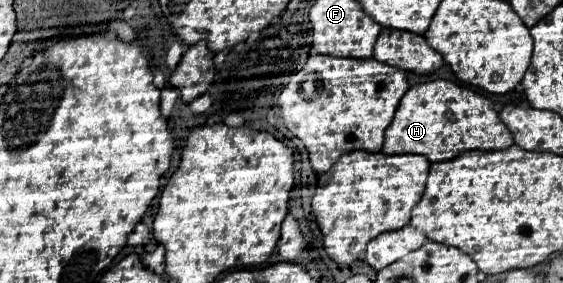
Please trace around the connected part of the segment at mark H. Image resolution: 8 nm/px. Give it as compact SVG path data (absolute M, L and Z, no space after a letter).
M436 79L408 89L402 97L394 121L386 129L382 153L424 155L430 163L440 163L464 151L498 151L508 149L512 143L512 133L500 121L490 99L460 83Z

